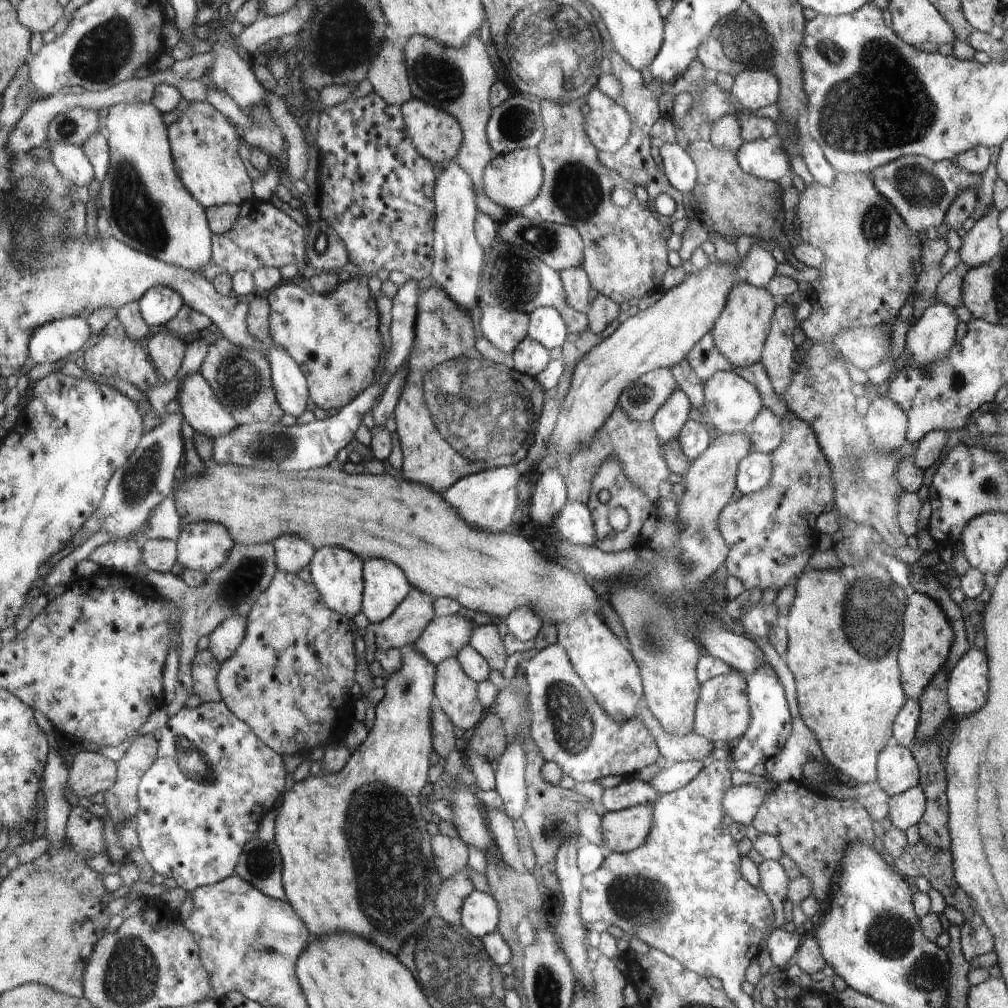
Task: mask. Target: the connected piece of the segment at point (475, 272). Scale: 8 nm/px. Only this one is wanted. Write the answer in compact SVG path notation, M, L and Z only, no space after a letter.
M450 162L439 168L440 182L436 182L436 270L431 270L432 280L451 296L464 310L471 312L476 306L476 292L480 285L478 276L486 254L482 254L482 243L475 234L478 221L478 202L471 176L458 162Z

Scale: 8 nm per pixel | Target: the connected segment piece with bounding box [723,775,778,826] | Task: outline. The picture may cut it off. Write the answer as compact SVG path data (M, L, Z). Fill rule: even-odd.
M770 775L763 779L764 781L759 785L732 786L728 790L723 802L724 814L728 814L733 822L744 824L744 826L751 824L766 794L778 786Z

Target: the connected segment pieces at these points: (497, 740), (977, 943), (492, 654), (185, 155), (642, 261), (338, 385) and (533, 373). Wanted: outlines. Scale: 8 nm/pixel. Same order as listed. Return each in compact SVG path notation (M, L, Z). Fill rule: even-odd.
M496 714L484 715L484 720L473 730L468 749L484 755L489 763L498 761L506 750L507 740L502 721Z
M978 915L965 920L960 927L961 951L968 962L994 950L992 934Z
M495 622L485 626L478 625L472 633L470 645L486 660L492 670L502 671L508 657L502 639Z
M194 101L186 111L182 112L178 120L171 124L170 135L173 154L176 158L176 166L179 167L180 176L188 190L192 192L209 209L216 206L238 204L242 206L248 198L252 198L252 182L248 178L246 162L240 154L240 144L245 143L240 138L238 130L234 128L235 123L226 118L220 110L217 110L208 101Z
M540 99L540 107L544 132L536 147L543 163L543 188L520 213L529 219L576 226L585 247L581 267L590 276L591 287L606 298L622 304L660 288L662 276L668 270L666 238L670 236L670 228L662 226L660 232L660 218L654 218L652 210L636 200L630 181L622 180L618 171L604 166L600 151L584 132L580 100L558 106ZM618 188L631 193L626 207L612 201L612 194Z
M360 274L339 282L330 294L321 294L309 289L306 284L280 284L267 294L270 305L270 340L284 348L299 366L303 368L310 387L310 397L318 408L334 412L350 401L354 401L374 380L374 370L380 356L380 336L378 336L378 310L374 298L366 286L366 275Z
M529 337L523 340L509 356L513 368L522 374L536 378L550 364L549 349Z

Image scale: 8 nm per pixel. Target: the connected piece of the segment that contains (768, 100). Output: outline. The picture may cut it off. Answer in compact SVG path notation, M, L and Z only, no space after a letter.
M744 70L735 76L732 95L744 108L756 111L779 100L779 79L765 70Z

